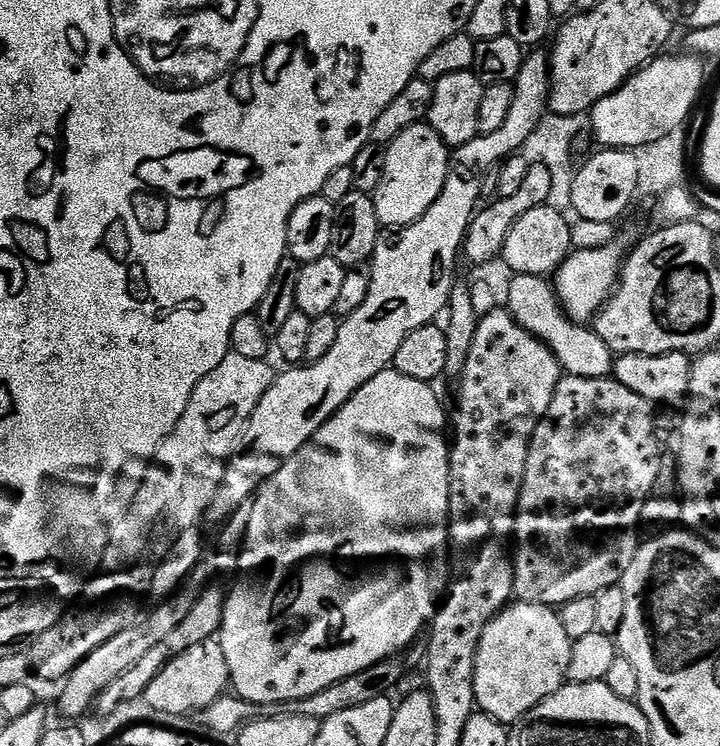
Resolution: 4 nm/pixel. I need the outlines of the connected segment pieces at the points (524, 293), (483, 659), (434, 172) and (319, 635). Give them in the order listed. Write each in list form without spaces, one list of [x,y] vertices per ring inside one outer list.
[[[543,276],[511,277],[508,284],[508,301],[506,307],[509,314],[530,334],[534,334],[558,358],[561,369],[567,375],[582,378],[611,377],[614,372],[614,354],[602,338],[591,327],[575,324],[560,307],[556,297],[556,289]]]
[[[509,603],[492,619],[490,626],[486,626],[482,642],[478,642],[478,652],[474,658],[474,698],[477,709],[505,726],[521,720],[527,712],[534,710],[534,706],[564,687],[568,679],[572,642],[566,638],[566,629],[555,607],[547,604]]]
[[[427,122],[410,126],[410,130],[402,130],[402,134],[387,145],[386,170],[382,170],[382,182],[378,182],[375,192],[371,193],[381,229],[405,228],[434,206],[448,177],[449,155],[448,145]]]
[[[389,370],[380,372],[374,378],[370,378],[370,382],[366,382],[366,386],[362,386],[356,391],[345,404],[330,417],[324,425],[316,431],[310,443],[302,450],[298,450],[298,454],[294,454],[282,466],[282,470],[278,470],[278,474],[274,474],[271,480],[260,487],[259,492],[254,497],[254,514],[250,514],[250,526],[244,535],[244,547],[240,550],[240,567],[238,575],[235,577],[236,585],[233,586],[232,592],[227,593],[224,602],[224,621],[220,627],[219,641],[222,646],[222,651],[226,654],[226,666],[230,666],[230,681],[231,687],[234,689],[235,695],[241,700],[247,700],[250,704],[284,704],[287,700],[301,700],[302,698],[310,698],[310,694],[318,694],[318,690],[326,690],[330,686],[334,686],[334,682],[342,682],[342,678],[350,678],[350,674],[358,674],[362,670],[366,670],[370,666],[374,666],[378,662],[382,662],[386,658],[396,656],[404,649],[412,647],[421,639],[422,633],[431,625],[432,620],[436,617],[436,609],[440,607],[447,591],[448,581],[450,579],[450,541],[448,539],[448,515],[450,514],[450,462],[448,454],[450,451],[449,441],[440,431],[445,431],[446,420],[444,424],[444,408],[440,405],[440,400],[436,397],[436,392],[431,383],[427,380],[419,380],[418,378],[406,378],[406,374]]]

